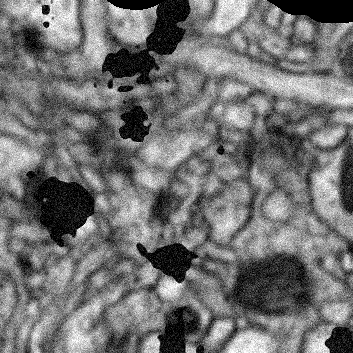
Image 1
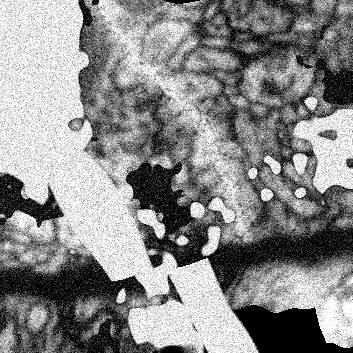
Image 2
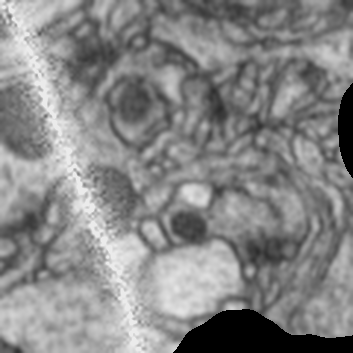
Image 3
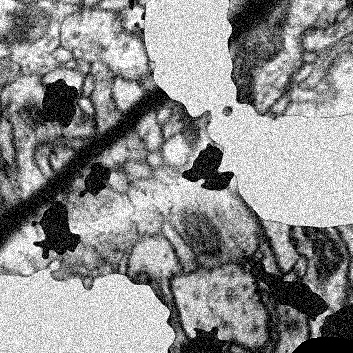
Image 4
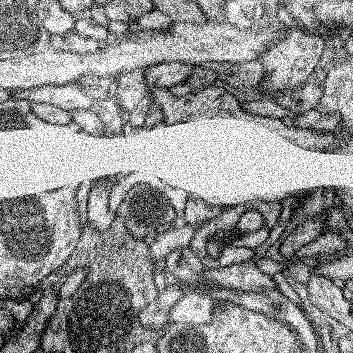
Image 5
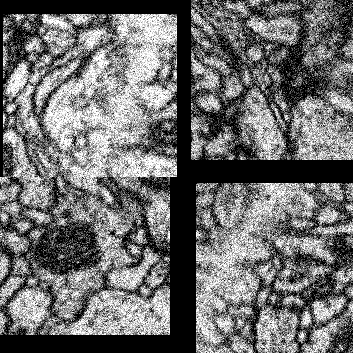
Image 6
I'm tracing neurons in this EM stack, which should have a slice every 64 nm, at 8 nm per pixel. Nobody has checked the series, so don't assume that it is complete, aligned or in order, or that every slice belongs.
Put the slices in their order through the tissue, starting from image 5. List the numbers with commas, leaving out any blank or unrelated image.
5, 3, 1, 6, 2, 4

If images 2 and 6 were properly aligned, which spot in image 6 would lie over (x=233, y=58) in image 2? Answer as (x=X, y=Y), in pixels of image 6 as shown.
(x=275, y=244)

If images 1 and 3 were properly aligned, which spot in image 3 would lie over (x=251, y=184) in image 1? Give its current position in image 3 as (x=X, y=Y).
(x=111, y=89)

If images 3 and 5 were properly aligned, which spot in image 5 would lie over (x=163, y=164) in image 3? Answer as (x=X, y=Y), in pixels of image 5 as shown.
(x=165, y=271)

